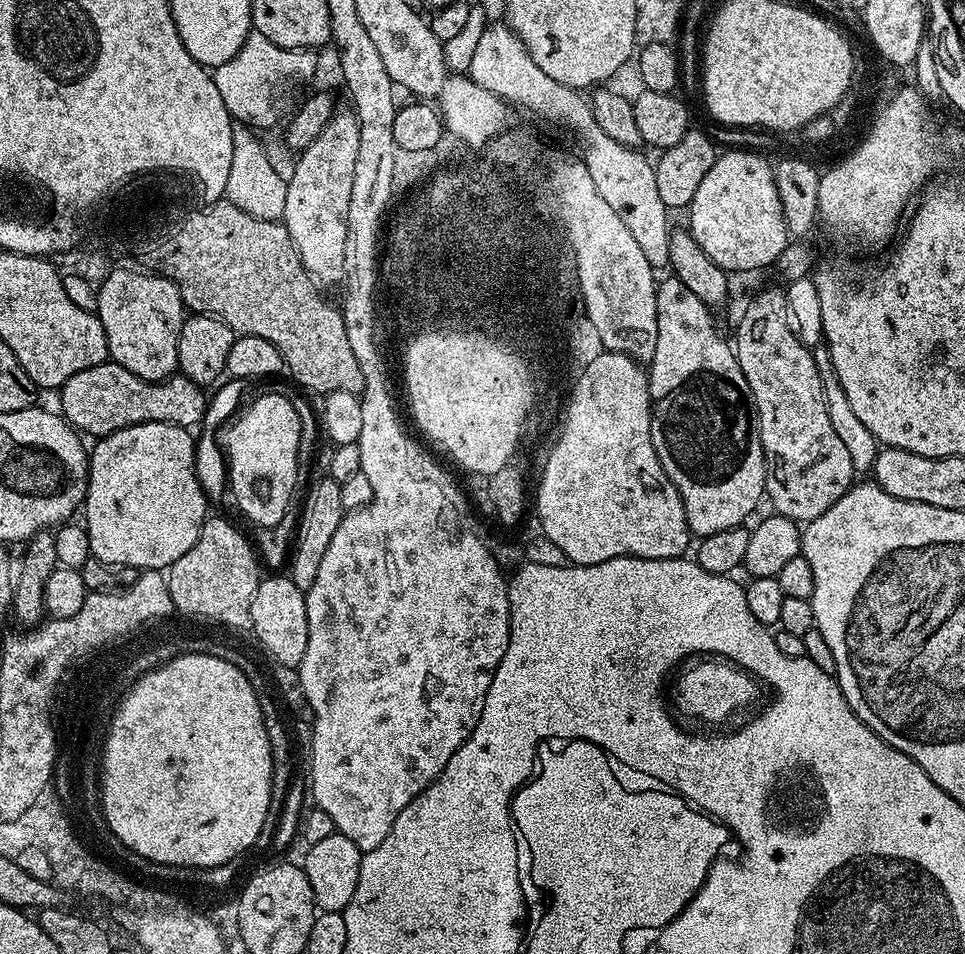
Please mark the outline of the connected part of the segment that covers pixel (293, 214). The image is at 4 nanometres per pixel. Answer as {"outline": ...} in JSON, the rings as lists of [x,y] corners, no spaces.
{"outline":[[[353,111],[333,113],[322,134],[299,153],[292,176],[287,179],[282,223],[287,226],[304,268],[321,285],[340,282],[344,276],[346,220],[360,134],[359,119]]]}

